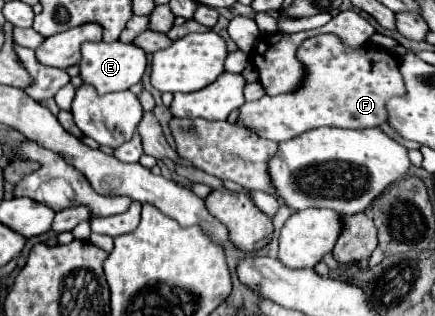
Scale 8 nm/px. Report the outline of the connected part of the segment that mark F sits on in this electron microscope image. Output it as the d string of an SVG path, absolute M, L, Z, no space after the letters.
M325 33L309 37L297 49L303 65L299 89L283 95L263 95L239 109L239 121L271 141L289 141L317 127L379 127L387 121L387 101L405 95L399 59L375 45L349 47L337 35Z

